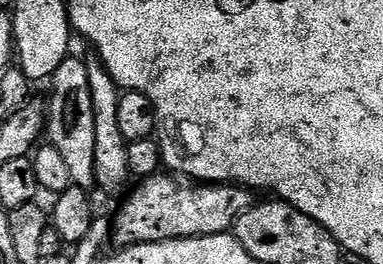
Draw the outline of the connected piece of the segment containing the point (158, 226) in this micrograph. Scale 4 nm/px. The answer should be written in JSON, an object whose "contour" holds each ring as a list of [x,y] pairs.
{"contour":[[[170,174],[147,176],[135,184],[138,185],[134,189],[129,189],[130,197],[119,206],[118,217],[113,217],[112,220],[112,240],[118,246],[168,242],[230,232],[240,214],[247,212],[252,203],[249,188],[183,182]]]}

